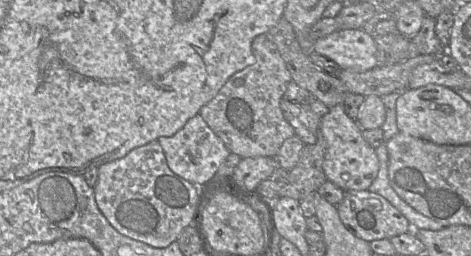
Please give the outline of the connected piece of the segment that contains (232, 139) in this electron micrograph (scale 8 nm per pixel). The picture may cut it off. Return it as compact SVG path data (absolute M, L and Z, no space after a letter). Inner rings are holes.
M270 33L255 37L251 49L255 57L254 64L234 73L217 95L200 109L199 114L231 153L241 158L276 157L283 142L296 134L280 108L281 98L292 81L292 76Z

